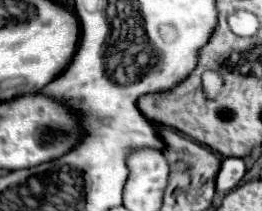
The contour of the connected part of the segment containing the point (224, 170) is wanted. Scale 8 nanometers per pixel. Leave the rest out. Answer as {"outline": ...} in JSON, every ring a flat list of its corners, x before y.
{"outline":[[224,159,220,173,216,177,216,189,222,193,232,191,240,183,244,173,246,173,246,167,242,159]]}

